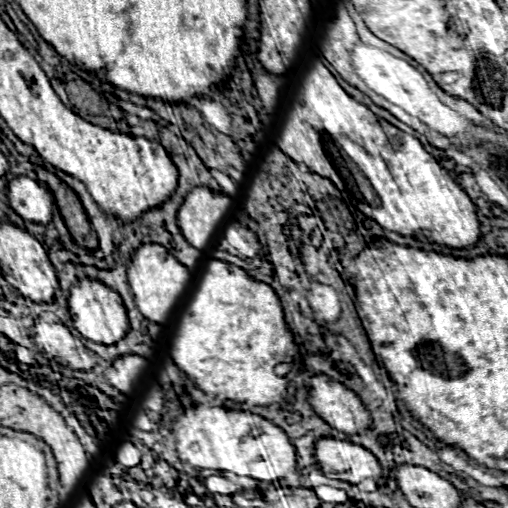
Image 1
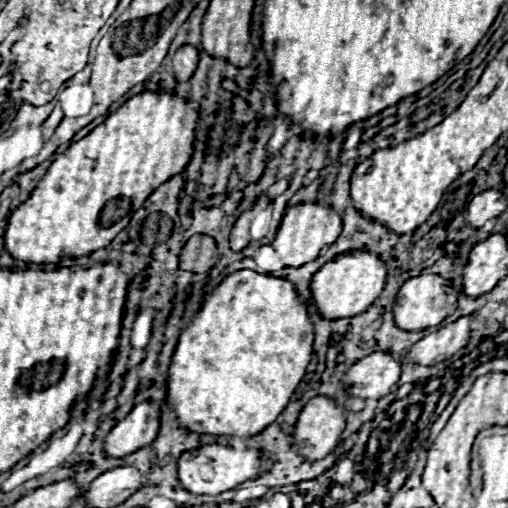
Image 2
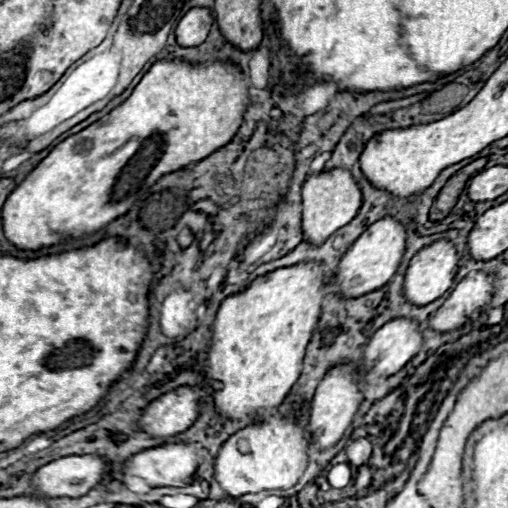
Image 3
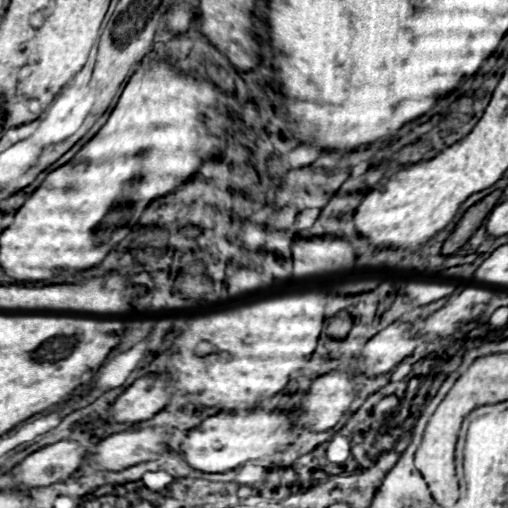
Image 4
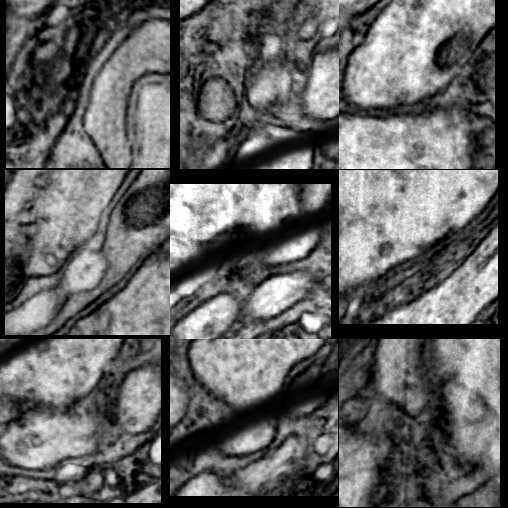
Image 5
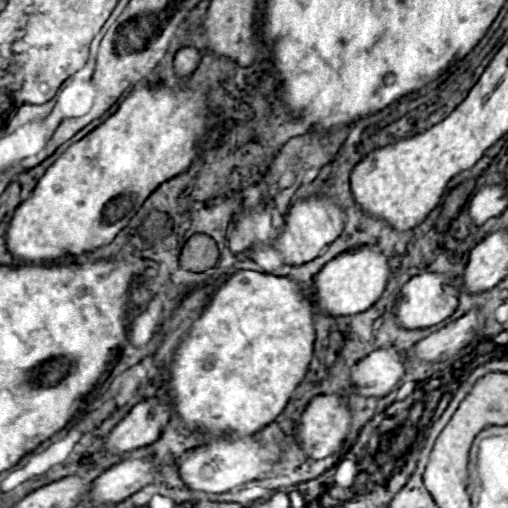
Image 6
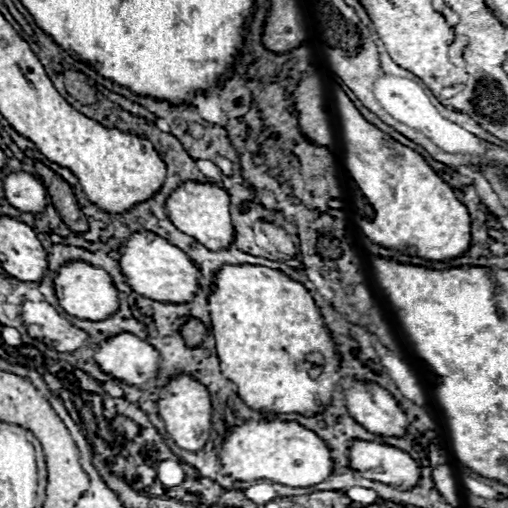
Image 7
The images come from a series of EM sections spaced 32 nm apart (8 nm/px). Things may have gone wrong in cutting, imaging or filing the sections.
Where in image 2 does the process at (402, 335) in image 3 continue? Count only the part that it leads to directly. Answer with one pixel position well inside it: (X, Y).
(373, 377)

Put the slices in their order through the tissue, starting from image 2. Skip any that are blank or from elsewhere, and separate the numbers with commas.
2, 6, 5, 4, 7, 1, 3

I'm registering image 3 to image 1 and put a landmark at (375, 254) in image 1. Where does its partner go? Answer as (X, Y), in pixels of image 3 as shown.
(121, 257)

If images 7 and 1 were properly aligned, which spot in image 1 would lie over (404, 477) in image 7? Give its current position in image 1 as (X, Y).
(371, 479)

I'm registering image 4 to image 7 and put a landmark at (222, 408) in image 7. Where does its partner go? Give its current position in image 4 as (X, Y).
(300, 393)

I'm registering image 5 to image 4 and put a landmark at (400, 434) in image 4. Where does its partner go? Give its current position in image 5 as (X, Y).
(66, 94)

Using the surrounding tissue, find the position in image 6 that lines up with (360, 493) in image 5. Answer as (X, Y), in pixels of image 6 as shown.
(192, 139)

